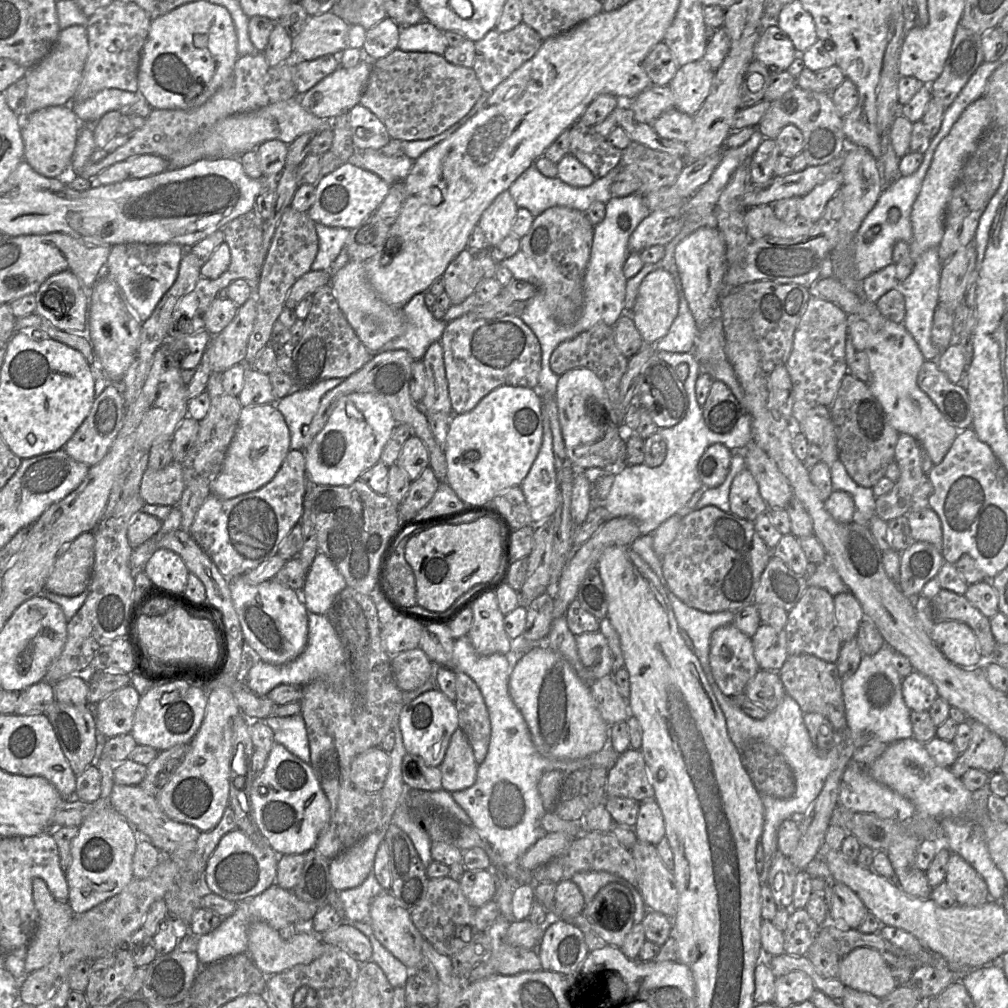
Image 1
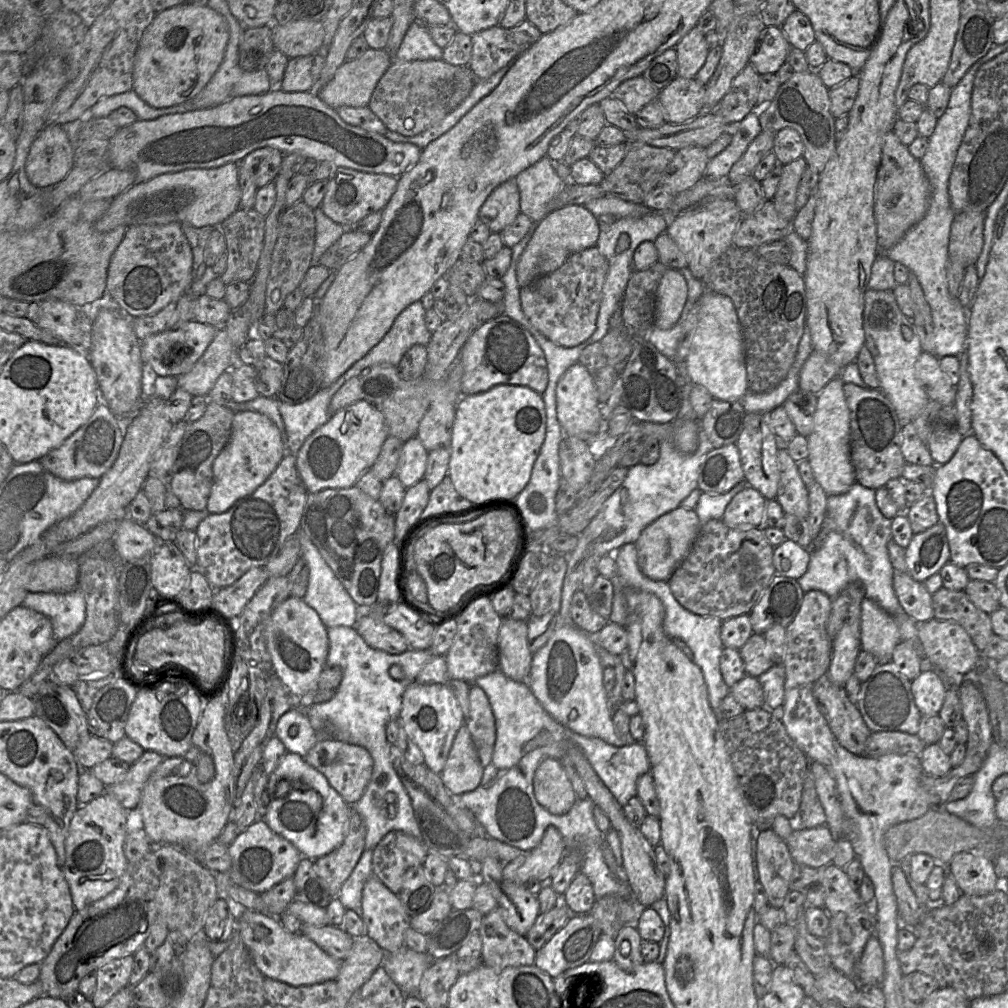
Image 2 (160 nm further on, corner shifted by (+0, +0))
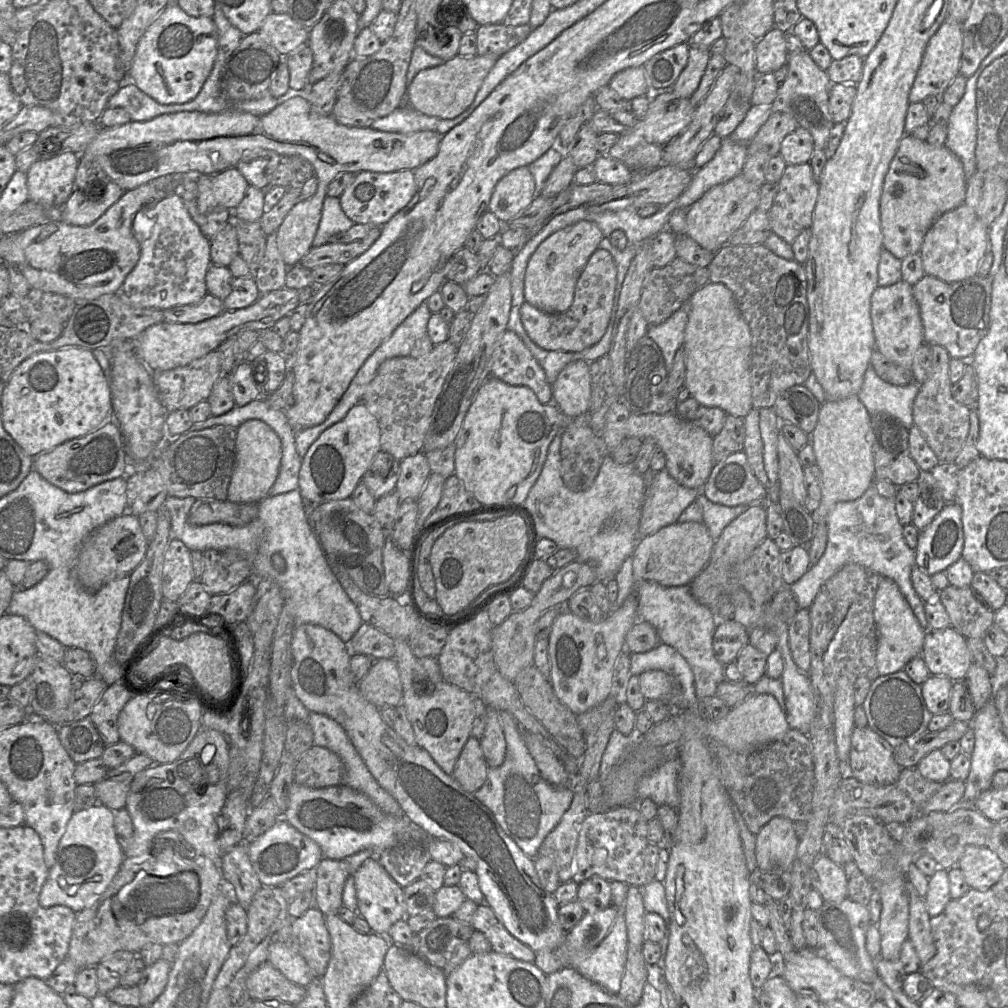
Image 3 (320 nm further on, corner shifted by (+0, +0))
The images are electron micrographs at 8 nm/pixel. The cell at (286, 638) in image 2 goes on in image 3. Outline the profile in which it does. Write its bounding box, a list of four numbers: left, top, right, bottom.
[291,624,628,994]

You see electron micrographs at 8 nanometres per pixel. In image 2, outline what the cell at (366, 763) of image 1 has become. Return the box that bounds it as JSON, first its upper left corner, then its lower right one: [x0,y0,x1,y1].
[304,738,374,806]

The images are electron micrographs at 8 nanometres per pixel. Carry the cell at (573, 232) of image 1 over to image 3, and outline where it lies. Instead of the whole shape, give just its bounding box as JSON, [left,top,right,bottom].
[520,248,617,352]

